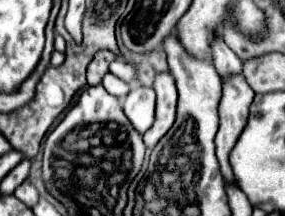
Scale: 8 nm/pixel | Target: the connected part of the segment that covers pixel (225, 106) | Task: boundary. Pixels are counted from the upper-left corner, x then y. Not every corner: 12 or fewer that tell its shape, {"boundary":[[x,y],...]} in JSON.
{"boundary":[[243,76],[223,84],[215,146],[221,174],[237,186],[229,154],[255,92]]}

